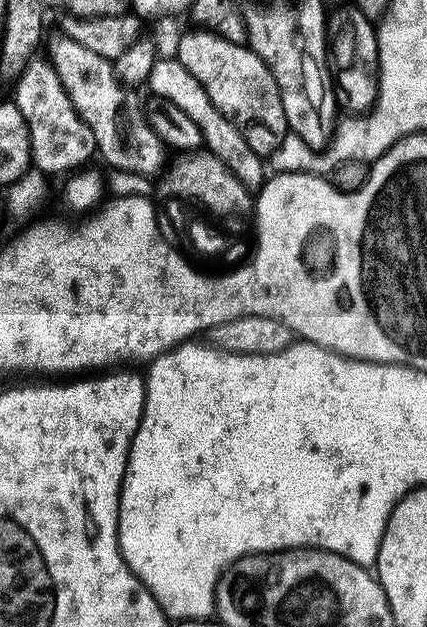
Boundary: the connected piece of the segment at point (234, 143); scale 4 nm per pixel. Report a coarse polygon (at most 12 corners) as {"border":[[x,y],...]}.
{"border":[[176,57],[158,58],[147,87],[199,125],[208,154],[250,189],[266,160],[215,109]]}

